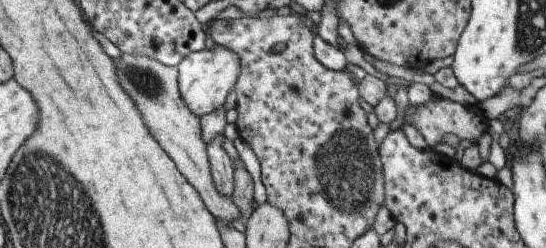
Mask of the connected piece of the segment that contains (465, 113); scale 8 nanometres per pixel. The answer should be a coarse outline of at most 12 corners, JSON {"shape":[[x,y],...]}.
{"shape":[[438,96],[409,105],[413,125],[429,148],[447,133],[475,140],[487,131],[478,107]]}

